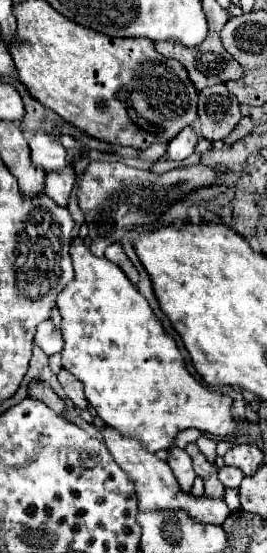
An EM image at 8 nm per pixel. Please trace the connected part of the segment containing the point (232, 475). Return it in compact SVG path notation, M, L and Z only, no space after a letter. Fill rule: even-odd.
M223 465L219 467L219 479L225 487L231 487L231 489L239 489L239 483L243 479L243 471L239 471L237 467L229 467L229 465Z

